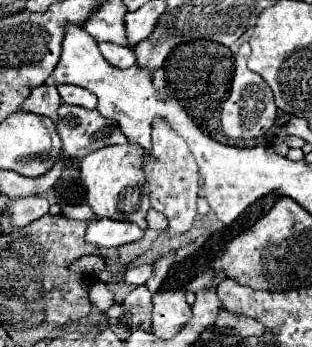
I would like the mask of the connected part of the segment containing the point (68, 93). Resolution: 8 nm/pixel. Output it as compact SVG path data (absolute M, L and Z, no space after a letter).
M60 85L58 93L64 103L68 105L80 105L86 109L96 109L96 95L90 93L88 89L74 87L74 85Z

